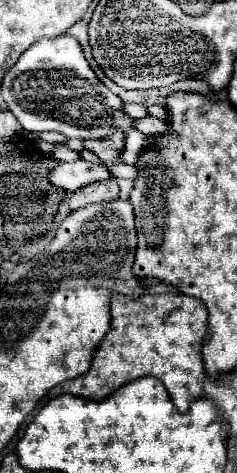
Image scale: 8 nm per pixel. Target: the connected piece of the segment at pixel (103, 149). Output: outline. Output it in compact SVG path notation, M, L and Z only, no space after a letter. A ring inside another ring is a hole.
M117 130L107 138L99 140L83 140L83 146L95 152L105 162L121 162L121 146L123 146L123 134Z

